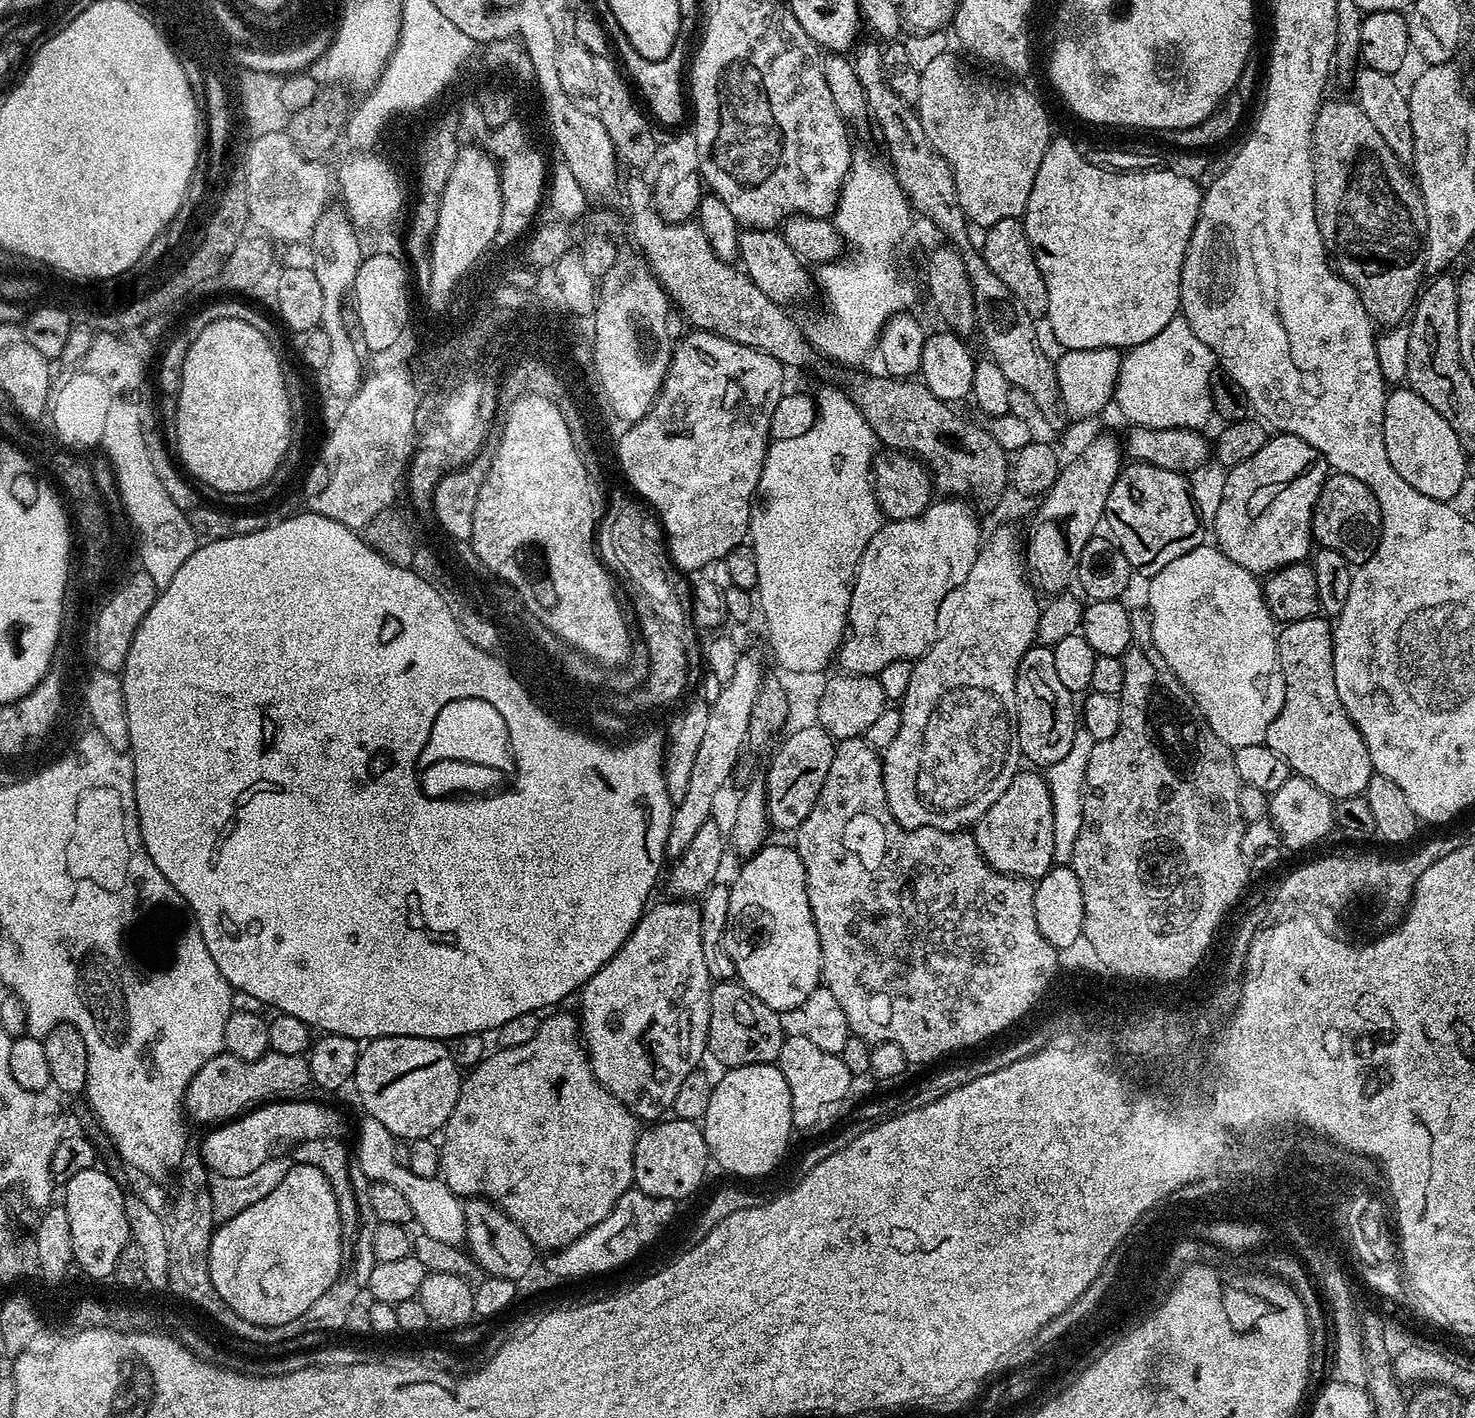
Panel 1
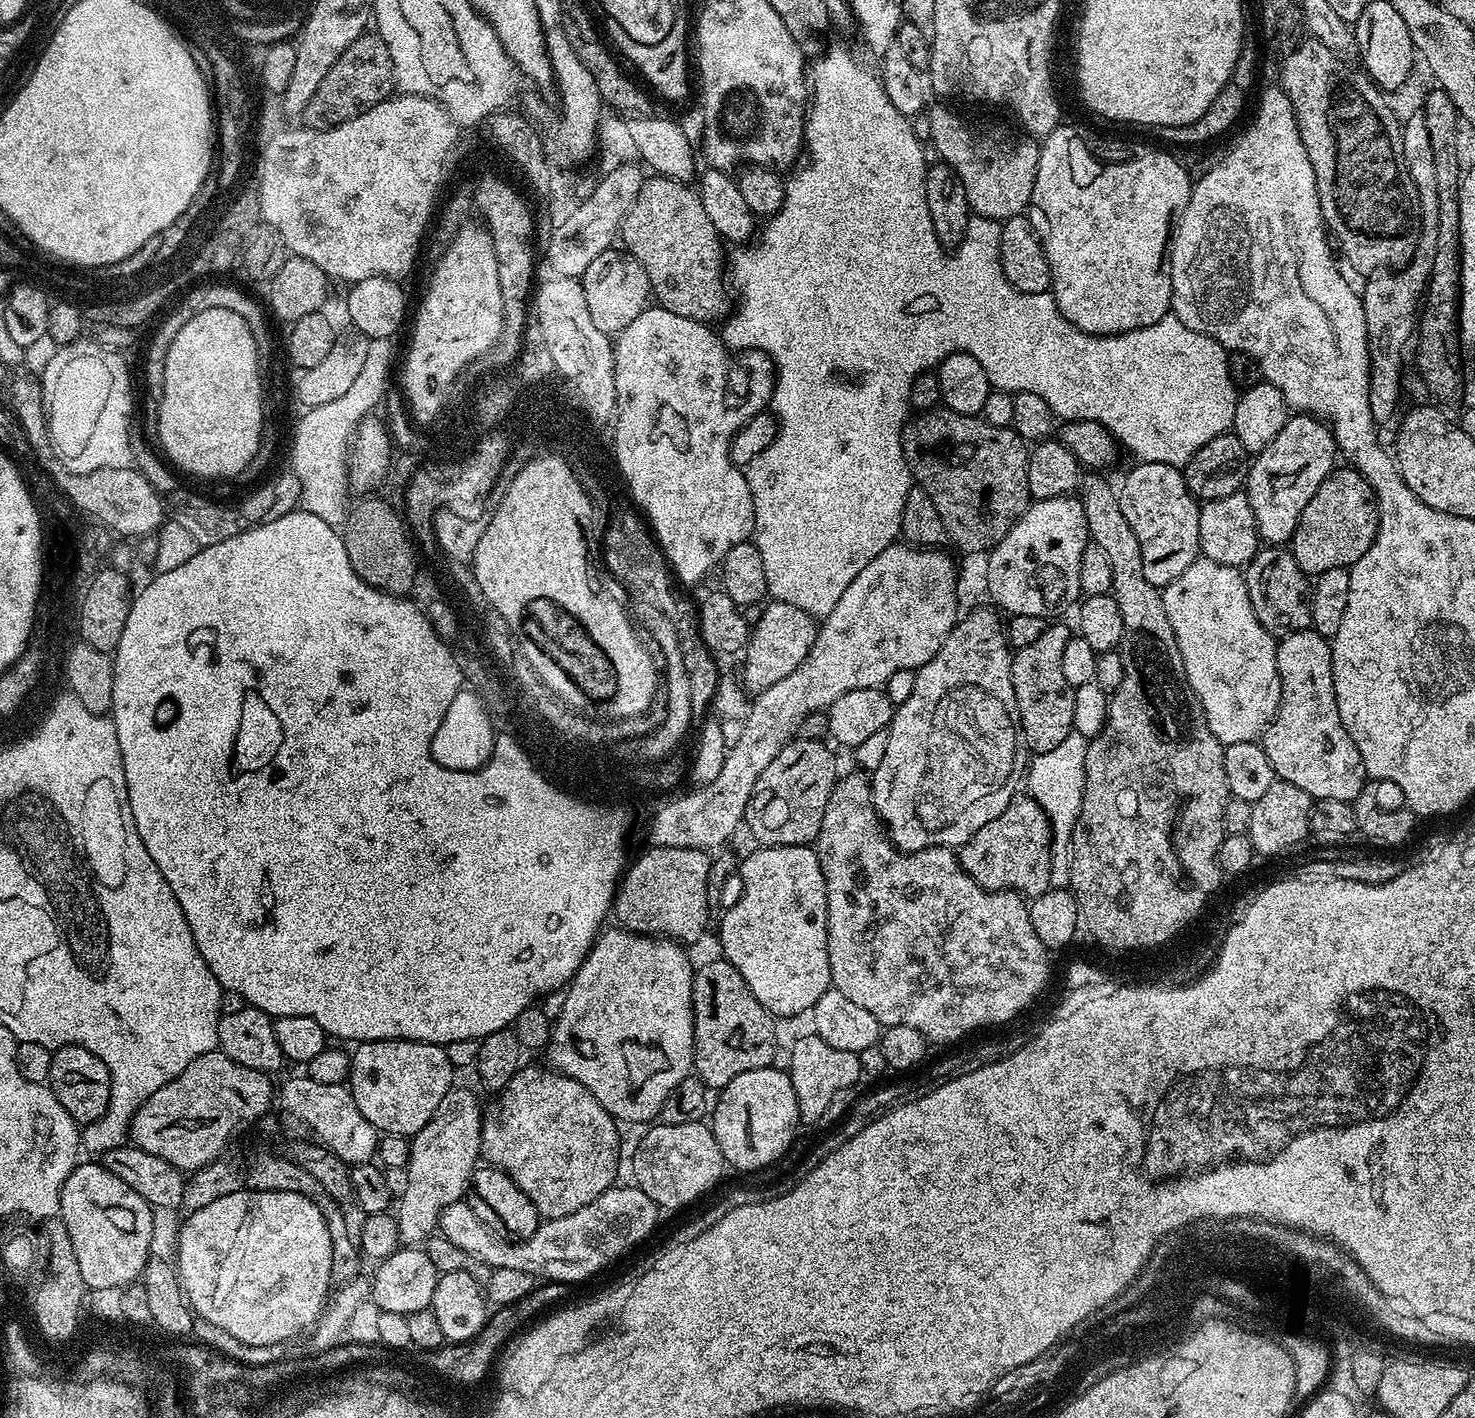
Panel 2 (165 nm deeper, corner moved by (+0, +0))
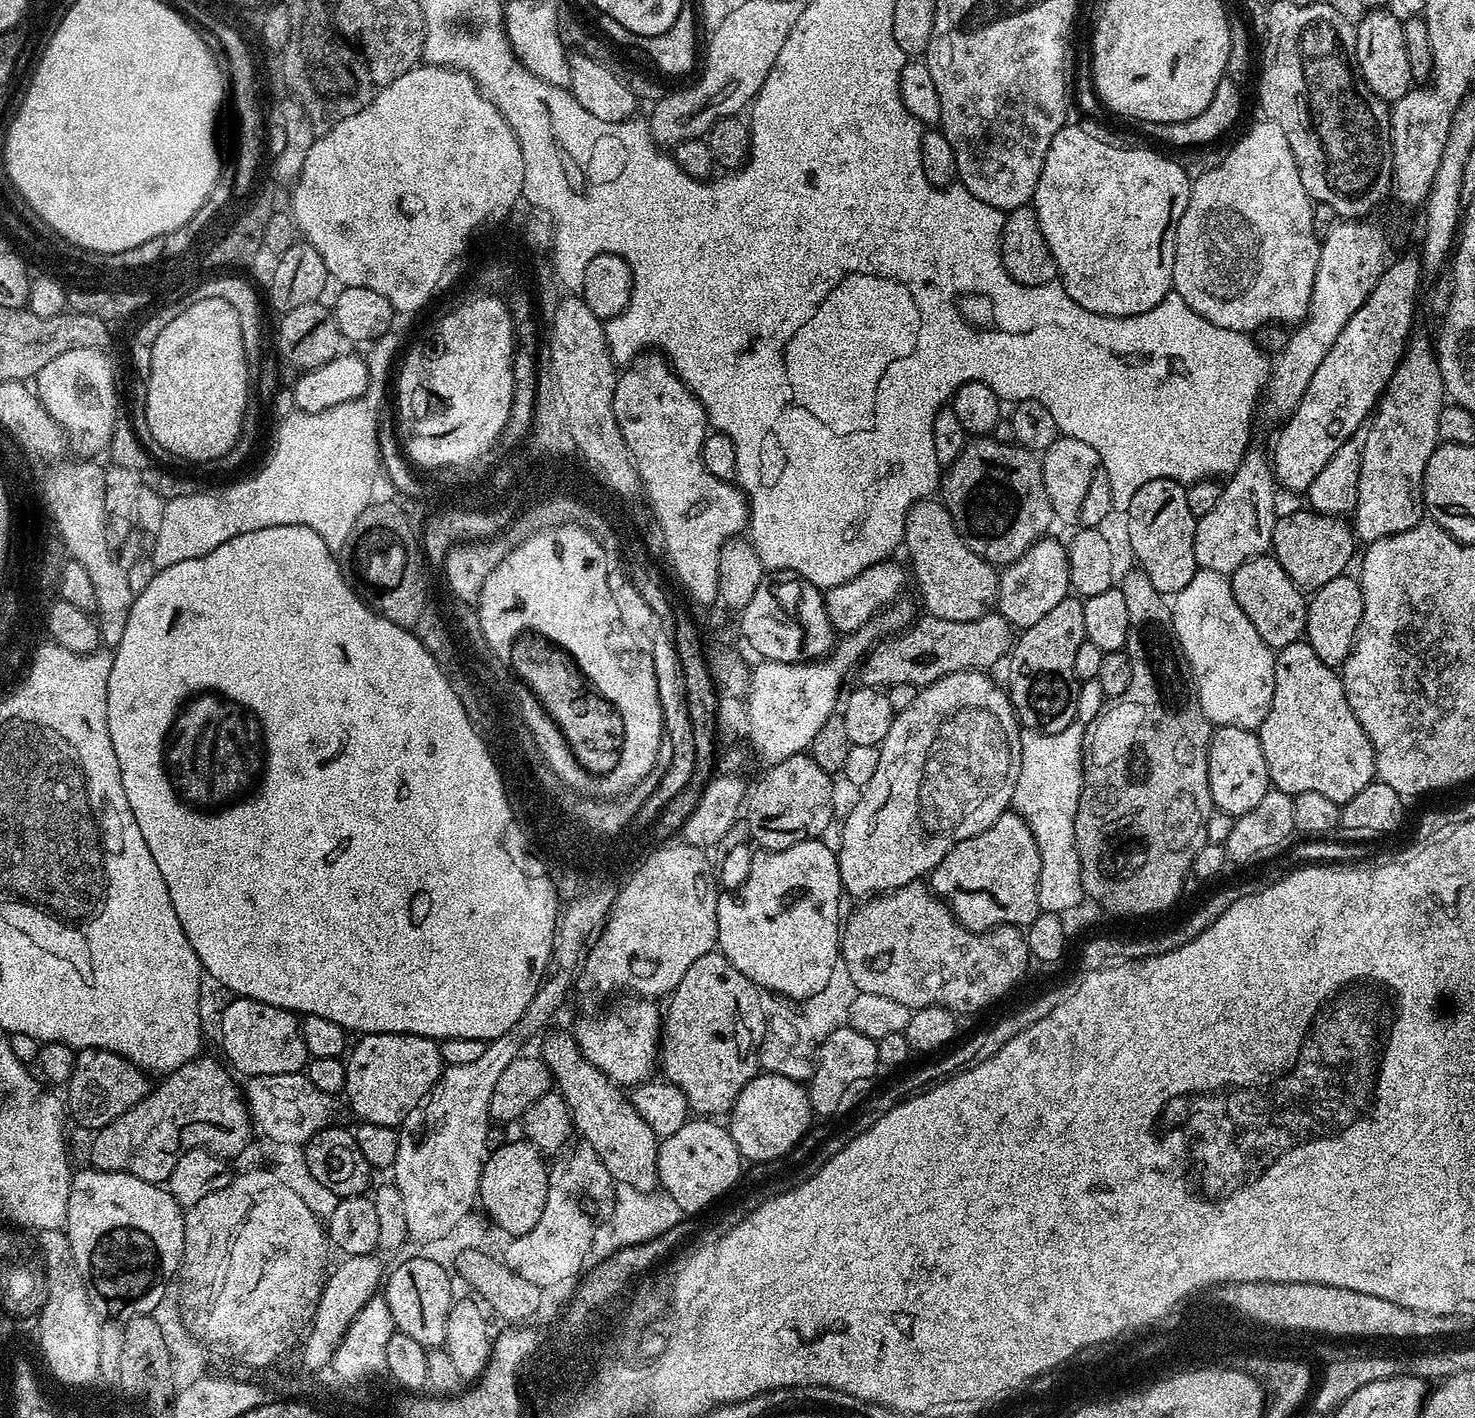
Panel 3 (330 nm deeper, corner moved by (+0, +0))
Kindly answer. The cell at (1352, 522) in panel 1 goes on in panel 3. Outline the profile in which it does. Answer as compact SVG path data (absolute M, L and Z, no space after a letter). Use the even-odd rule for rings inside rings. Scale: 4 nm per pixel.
M1311 510L1303 511L1288 512L1285 516L1283 513L1277 519L1270 552L1271 555L1276 557L1277 562L1282 566L1282 570L1286 570L1286 574L1290 574L1290 578L1300 587L1301 592L1311 594L1317 592L1322 586L1326 586L1326 582L1331 582L1333 578L1345 575L1349 571L1348 563L1351 562L1352 555L1354 555L1353 560L1357 555L1358 541L1353 525L1345 517L1327 516Z

